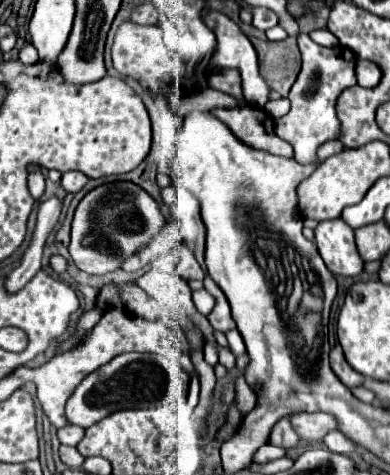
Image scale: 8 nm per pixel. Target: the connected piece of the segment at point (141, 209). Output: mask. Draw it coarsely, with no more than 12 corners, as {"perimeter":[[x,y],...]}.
{"perimeter":[[126,180],[80,200],[70,250],[102,276],[164,228],[158,202]]}

